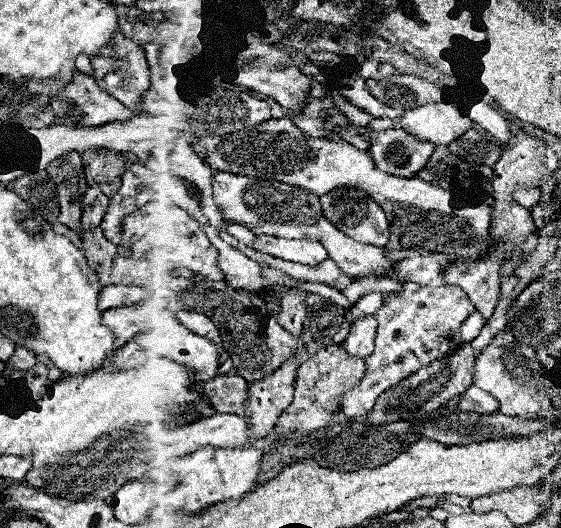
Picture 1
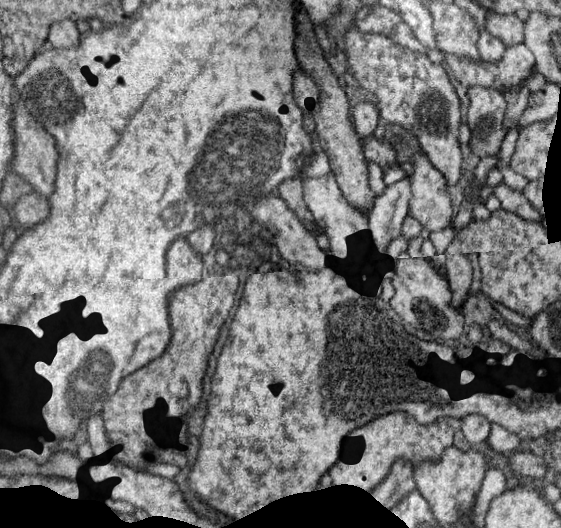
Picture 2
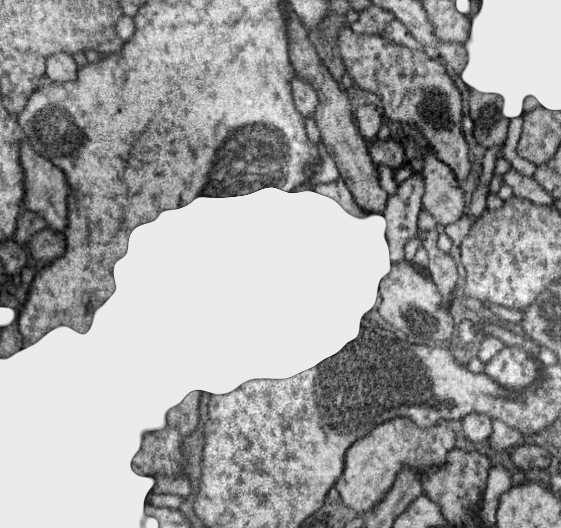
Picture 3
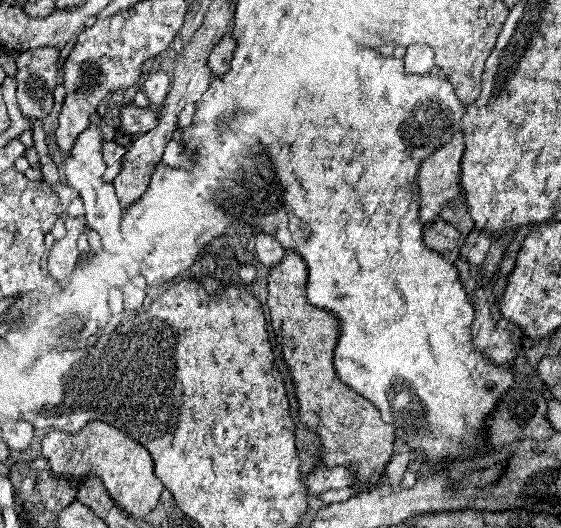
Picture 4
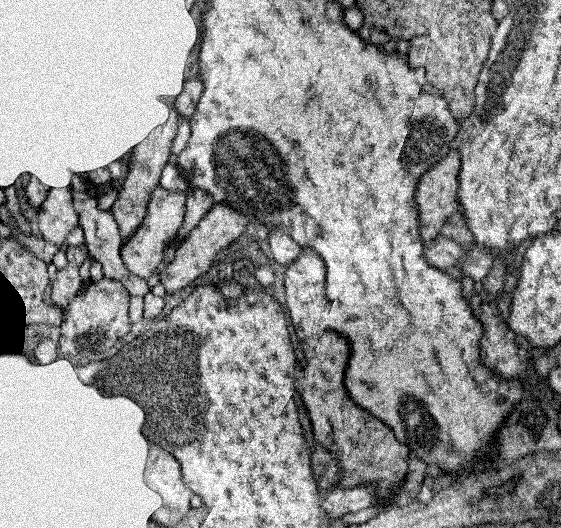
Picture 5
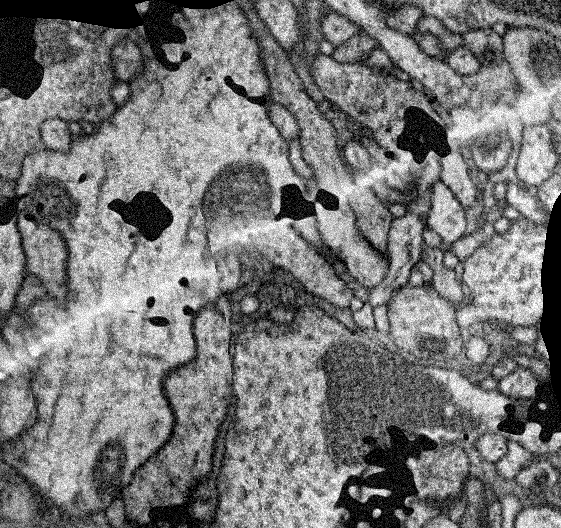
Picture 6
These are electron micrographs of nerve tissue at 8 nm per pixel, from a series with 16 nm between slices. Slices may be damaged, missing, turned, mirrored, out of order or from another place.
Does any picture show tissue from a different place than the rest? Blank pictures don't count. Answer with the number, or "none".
1

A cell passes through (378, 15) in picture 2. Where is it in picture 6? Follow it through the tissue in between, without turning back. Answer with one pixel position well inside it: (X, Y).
(358, 47)

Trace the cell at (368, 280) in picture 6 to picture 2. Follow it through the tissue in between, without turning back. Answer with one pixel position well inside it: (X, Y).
(347, 227)

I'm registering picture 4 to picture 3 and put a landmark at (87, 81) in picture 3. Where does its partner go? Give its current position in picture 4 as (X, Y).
(394, 73)

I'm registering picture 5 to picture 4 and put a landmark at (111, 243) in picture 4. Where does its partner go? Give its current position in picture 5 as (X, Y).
(111, 269)

